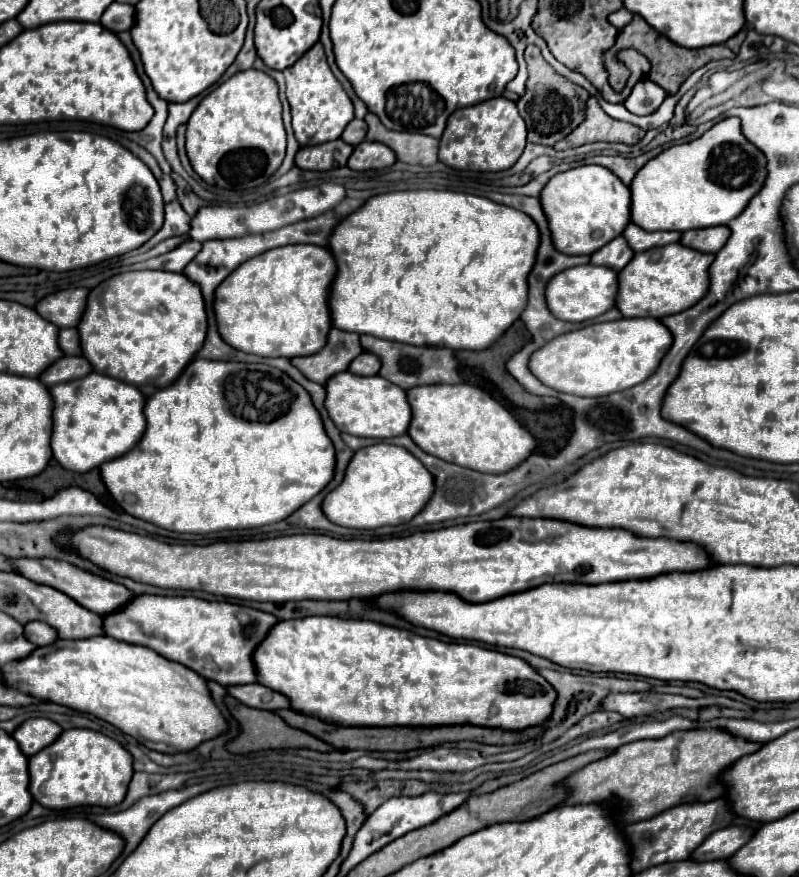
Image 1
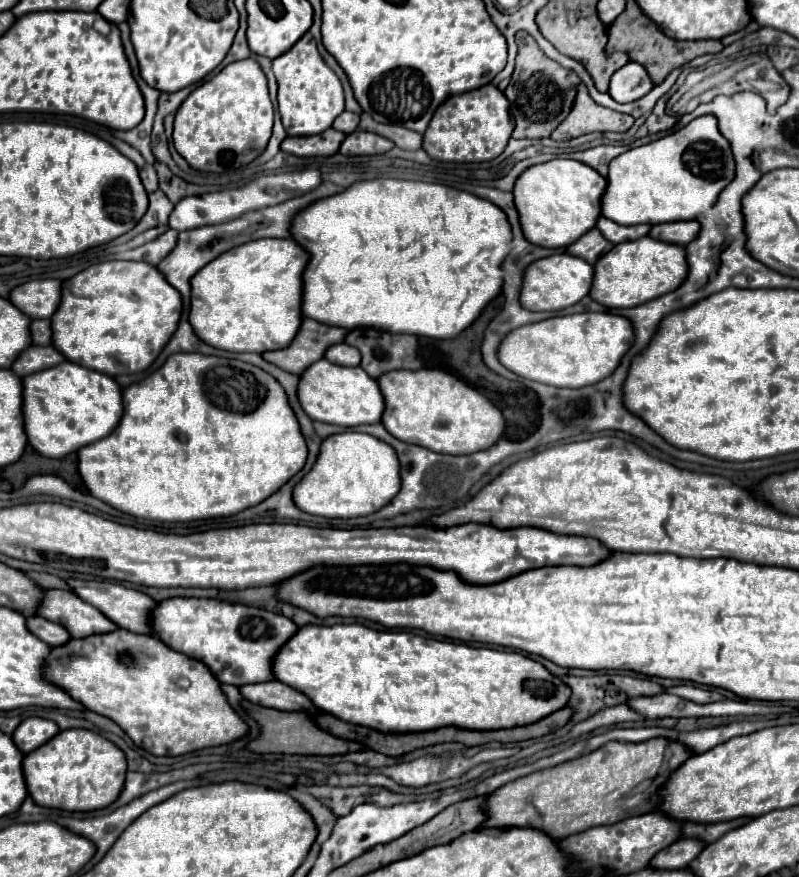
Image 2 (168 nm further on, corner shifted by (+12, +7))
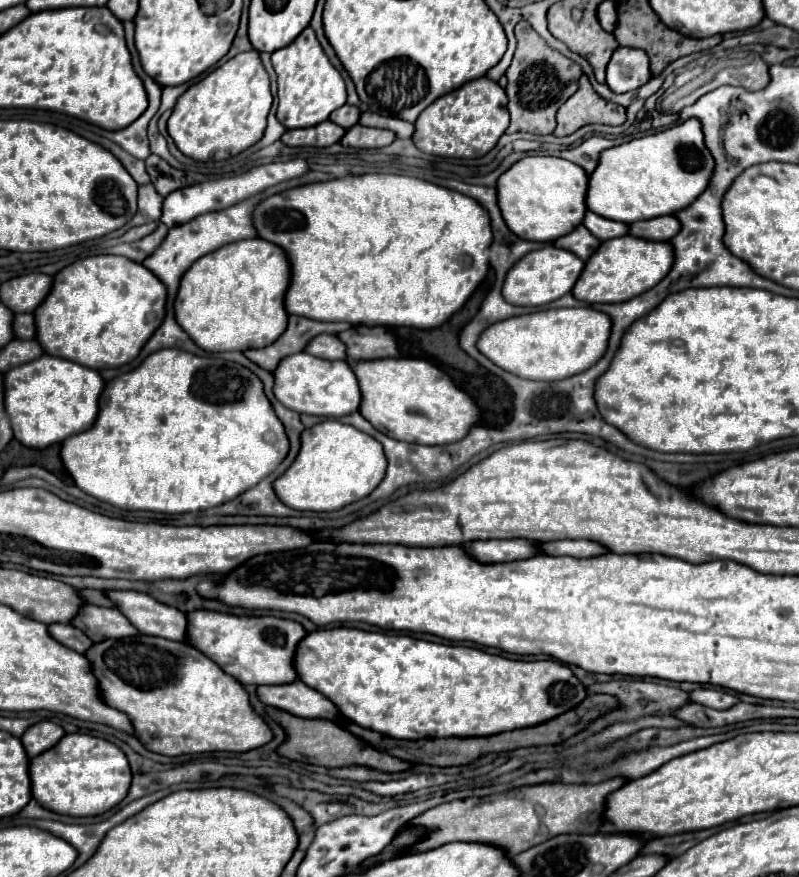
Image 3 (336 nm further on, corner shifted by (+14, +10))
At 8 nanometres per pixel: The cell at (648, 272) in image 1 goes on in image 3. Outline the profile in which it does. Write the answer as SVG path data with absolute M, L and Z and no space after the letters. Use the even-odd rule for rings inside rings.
M635 236L605 240L585 262L585 270L581 272L581 278L577 278L579 282L573 286L571 294L587 304L621 302L627 298L635 298L641 292L653 288L669 272L671 262L673 256L669 242L653 242Z

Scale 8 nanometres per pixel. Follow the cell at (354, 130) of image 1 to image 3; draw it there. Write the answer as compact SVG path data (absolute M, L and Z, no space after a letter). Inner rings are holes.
M345 104L345 106L337 108L337 110L331 114L331 118L329 118L329 120L331 120L331 122L335 122L335 124L339 124L341 128L349 130L351 126L355 126L355 124L357 124L359 116L361 116L361 112L359 112L359 108L357 108L357 106L349 106L349 104Z

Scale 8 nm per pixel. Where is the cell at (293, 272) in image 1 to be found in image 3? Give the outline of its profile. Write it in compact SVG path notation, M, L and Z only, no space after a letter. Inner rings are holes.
M261 238L233 242L229 246L221 246L213 254L199 258L181 278L181 286L175 298L175 320L189 334L189 338L203 348L205 352L229 352L229 350L249 350L261 348L269 342L275 342L287 322L287 312L283 306L283 298L289 286L289 260L285 252Z

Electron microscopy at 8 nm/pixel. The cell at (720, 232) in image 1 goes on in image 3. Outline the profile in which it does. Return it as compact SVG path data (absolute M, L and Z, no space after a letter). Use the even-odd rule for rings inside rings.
M659 216L651 220L641 220L629 224L629 234L645 240L671 240L679 232L679 220L673 216Z

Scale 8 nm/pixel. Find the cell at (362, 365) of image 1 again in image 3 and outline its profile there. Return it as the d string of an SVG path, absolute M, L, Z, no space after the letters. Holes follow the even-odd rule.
M319 334L317 338L313 338L313 342L309 342L305 352L317 358L325 358L325 360L343 360L345 344L333 334Z

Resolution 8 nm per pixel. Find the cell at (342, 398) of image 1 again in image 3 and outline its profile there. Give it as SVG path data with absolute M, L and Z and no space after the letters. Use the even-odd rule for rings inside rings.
M307 352L293 354L279 362L277 370L273 372L273 378L275 378L275 386L273 386L275 398L283 406L299 414L341 418L351 412L357 412L361 402L357 378L343 360L337 360L337 362L321 360L321 358L309 356Z

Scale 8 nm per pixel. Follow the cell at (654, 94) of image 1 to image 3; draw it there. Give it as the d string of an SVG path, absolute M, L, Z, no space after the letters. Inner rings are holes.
M619 46L607 66L607 86L613 92L631 92L649 82L649 56L639 48Z

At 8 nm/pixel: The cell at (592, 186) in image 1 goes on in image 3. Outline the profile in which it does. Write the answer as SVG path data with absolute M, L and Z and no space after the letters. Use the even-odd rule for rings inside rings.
M527 156L515 162L497 180L501 216L513 234L535 242L553 242L581 224L587 208L587 174L581 166L551 156Z

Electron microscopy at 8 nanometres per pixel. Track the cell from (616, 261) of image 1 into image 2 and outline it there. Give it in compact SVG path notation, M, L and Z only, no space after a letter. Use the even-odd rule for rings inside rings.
M591 229L587 231L579 241L575 241L573 245L567 247L567 253L575 255L575 257L581 257L585 259L587 263L595 265L599 261L599 257L603 257L603 253L609 253L613 249L613 243L607 241L599 229Z

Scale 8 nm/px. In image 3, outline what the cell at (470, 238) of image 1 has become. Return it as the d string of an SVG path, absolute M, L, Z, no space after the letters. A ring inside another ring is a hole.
M361 174L361 176L345 176L327 182L313 182L305 186L297 186L279 194L273 194L261 200L253 210L253 226L257 230L257 238L277 244L287 254L291 264L291 282L285 294L285 310L287 314L297 314L321 322L349 322L349 324L365 324L365 326L409 326L409 328L437 328L451 314L455 314L475 292L481 280L489 270L489 244L493 240L489 218L485 210L469 196L453 192L449 188L435 186L431 182L403 176L403 174Z

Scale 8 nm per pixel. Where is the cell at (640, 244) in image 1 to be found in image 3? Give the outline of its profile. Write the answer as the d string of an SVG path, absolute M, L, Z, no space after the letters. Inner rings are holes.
M587 212L581 224L585 224L585 228L587 228L595 238L599 238L601 242L603 242L603 240L611 240L611 238L619 238L619 236L625 236L625 234L627 234L627 224L601 218L601 216L593 214L593 212Z

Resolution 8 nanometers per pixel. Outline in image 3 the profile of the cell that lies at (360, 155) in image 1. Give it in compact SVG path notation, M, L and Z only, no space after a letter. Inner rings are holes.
M355 124L345 132L341 138L343 146L353 146L353 148L383 148L389 146L395 140L395 134L391 130L381 130L381 128L367 128L361 124Z

